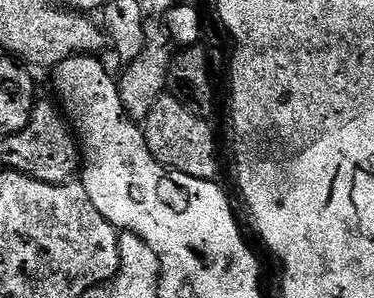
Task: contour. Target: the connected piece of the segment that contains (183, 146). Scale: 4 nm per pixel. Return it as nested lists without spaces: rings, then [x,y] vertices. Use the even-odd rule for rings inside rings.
[[[164,95],[153,103],[147,120],[142,126],[143,138],[147,141],[153,159],[157,159],[167,169],[176,169],[178,173],[193,175],[193,179],[215,181],[219,173],[219,145],[215,142],[215,133],[211,130],[210,120],[193,115],[174,95]]]

